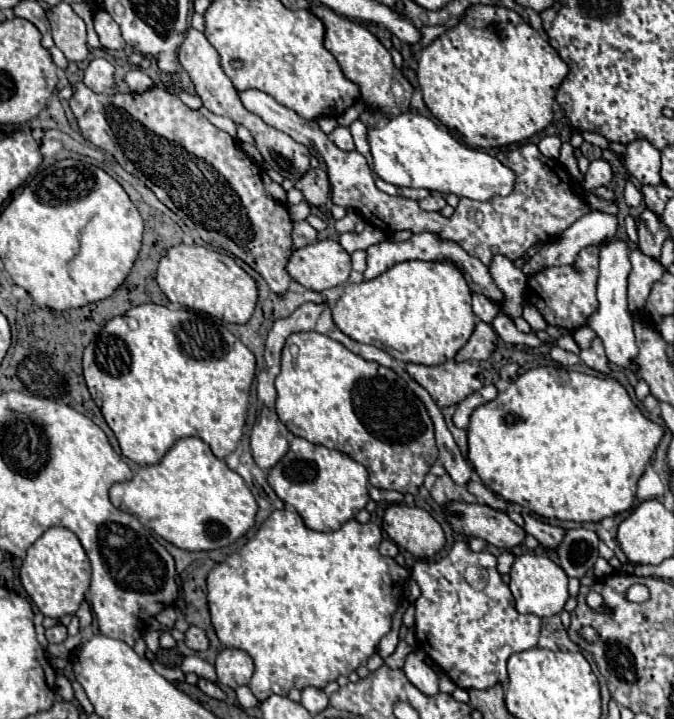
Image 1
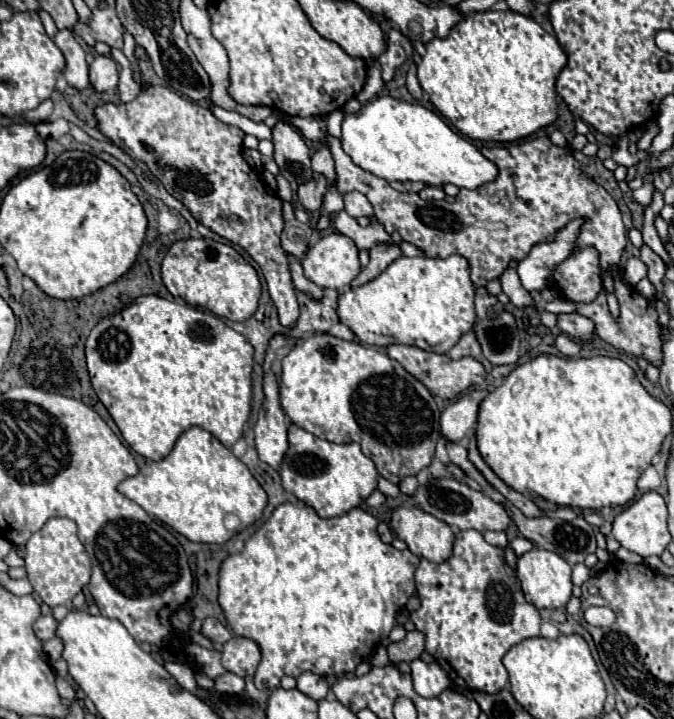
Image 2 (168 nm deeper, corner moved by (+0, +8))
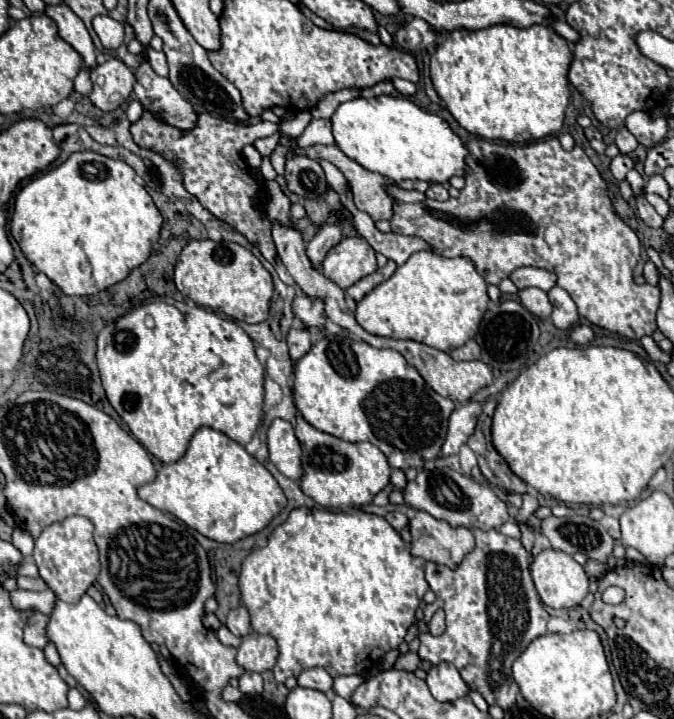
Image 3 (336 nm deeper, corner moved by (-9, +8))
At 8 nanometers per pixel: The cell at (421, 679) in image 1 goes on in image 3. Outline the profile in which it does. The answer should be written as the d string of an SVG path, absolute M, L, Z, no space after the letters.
M440 663L440 665L432 667L428 671L426 683L428 683L434 699L438 699L438 701L456 701L456 699L468 695L468 691L470 691L466 681L460 677L458 669L450 663Z

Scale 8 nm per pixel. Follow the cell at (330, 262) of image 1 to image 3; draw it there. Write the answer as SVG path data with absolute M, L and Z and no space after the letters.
M362 237L342 239L336 247L328 251L328 257L322 265L322 273L342 289L348 289L376 269L376 253Z

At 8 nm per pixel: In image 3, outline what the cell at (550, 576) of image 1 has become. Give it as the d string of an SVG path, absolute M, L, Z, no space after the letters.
M544 549L534 557L532 579L544 605L552 609L578 607L588 595L588 575L568 553Z

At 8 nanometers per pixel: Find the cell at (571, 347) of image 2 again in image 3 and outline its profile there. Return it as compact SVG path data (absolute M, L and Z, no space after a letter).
M576 325L576 327L570 331L570 339L572 339L574 343L578 343L578 345L590 343L592 337L594 337L594 331L592 331L592 327L588 327L588 325Z

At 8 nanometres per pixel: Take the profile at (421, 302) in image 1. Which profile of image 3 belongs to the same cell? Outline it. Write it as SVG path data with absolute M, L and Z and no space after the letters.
M418 251L400 265L394 275L374 287L358 305L356 321L372 335L412 339L450 353L470 341L488 309L486 281L464 257L448 259L432 251Z

